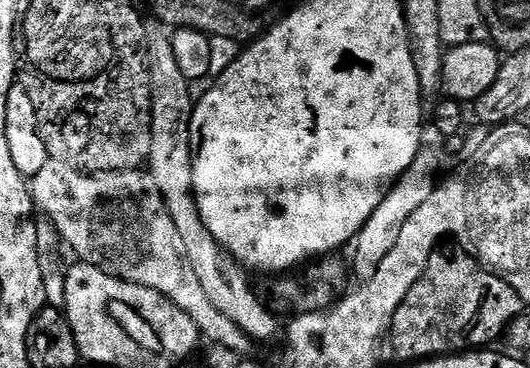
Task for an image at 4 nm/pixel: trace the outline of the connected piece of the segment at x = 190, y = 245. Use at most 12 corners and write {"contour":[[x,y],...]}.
{"contour":[[169,32],[148,49],[154,177],[206,297],[254,341],[281,334],[249,272],[206,229],[189,79]]}

